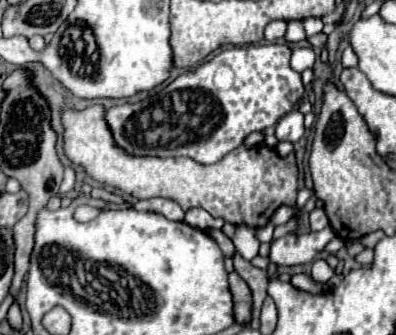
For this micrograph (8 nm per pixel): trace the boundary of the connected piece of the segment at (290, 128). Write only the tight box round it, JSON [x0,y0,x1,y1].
[276,110,306,142]

